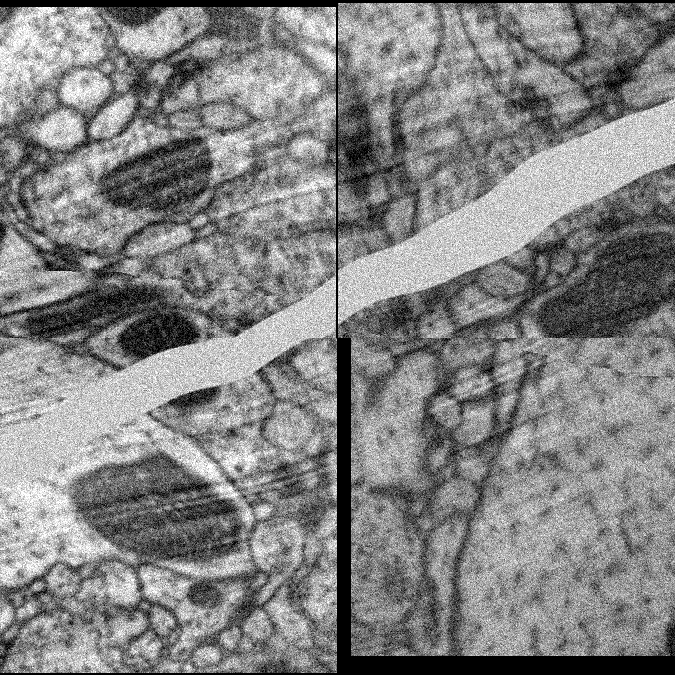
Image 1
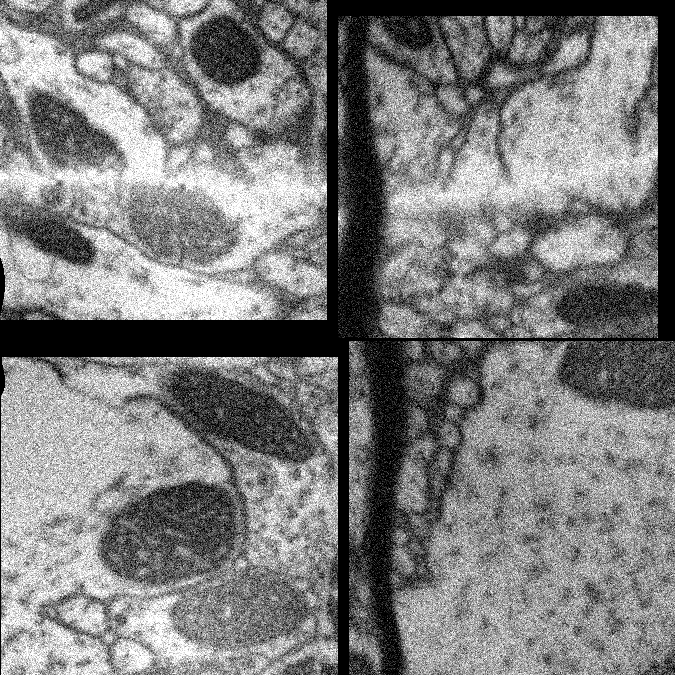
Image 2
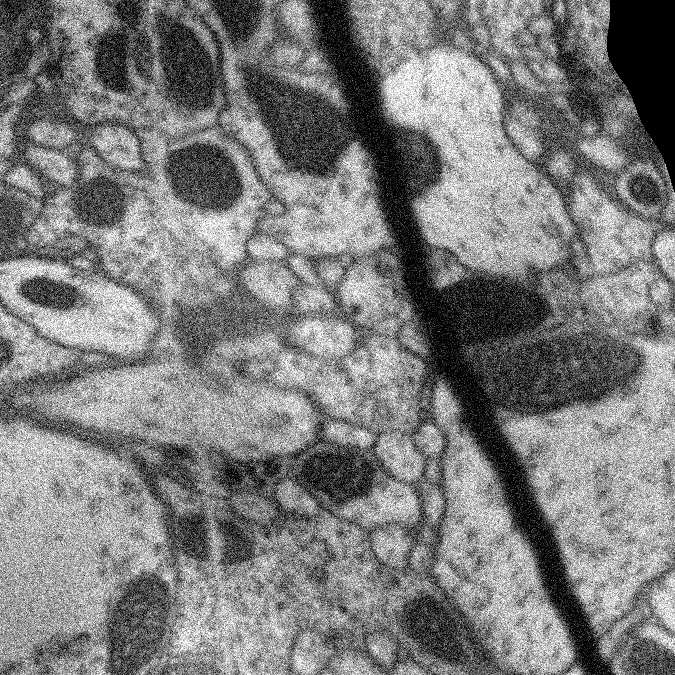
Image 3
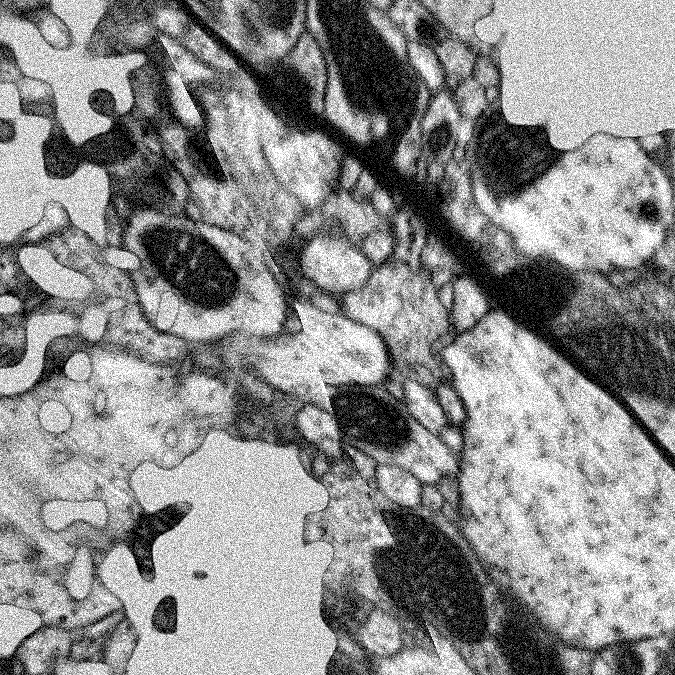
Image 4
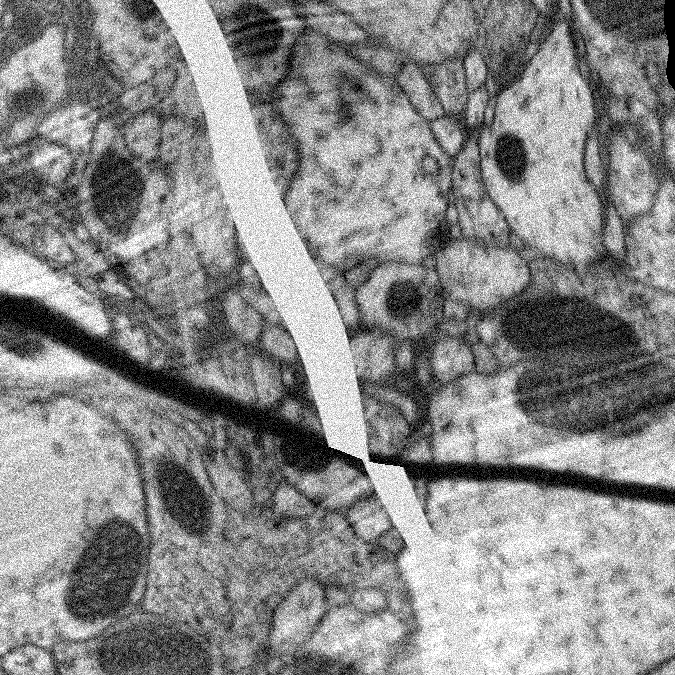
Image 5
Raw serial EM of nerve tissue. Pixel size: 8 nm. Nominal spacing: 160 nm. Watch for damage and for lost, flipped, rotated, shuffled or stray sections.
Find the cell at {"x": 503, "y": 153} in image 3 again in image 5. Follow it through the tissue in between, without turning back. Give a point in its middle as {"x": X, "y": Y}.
{"x": 533, "y": 160}

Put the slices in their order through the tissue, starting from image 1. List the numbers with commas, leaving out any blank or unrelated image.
1, 2, 5, 3, 4

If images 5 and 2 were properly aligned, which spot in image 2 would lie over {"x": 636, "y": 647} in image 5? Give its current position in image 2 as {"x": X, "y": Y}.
{"x": 641, "y": 640}

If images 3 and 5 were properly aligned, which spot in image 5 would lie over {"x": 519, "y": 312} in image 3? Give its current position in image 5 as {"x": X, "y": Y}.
{"x": 590, "y": 328}

